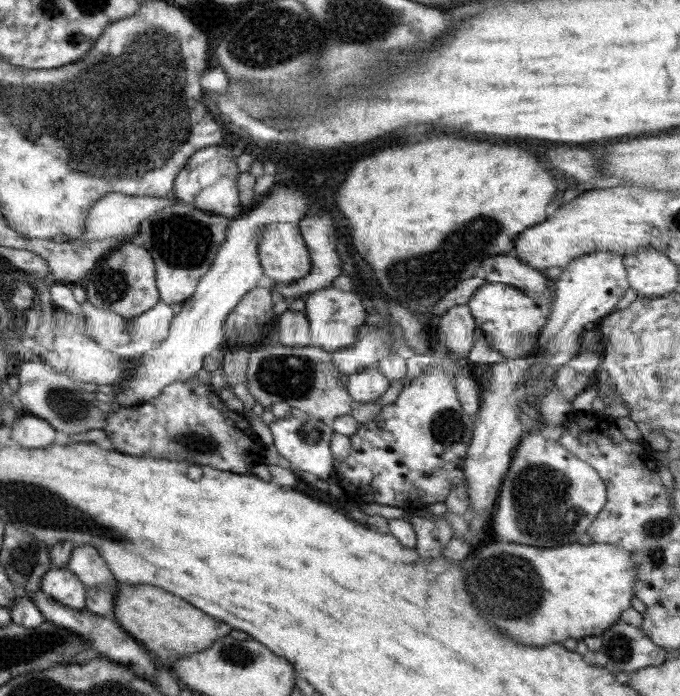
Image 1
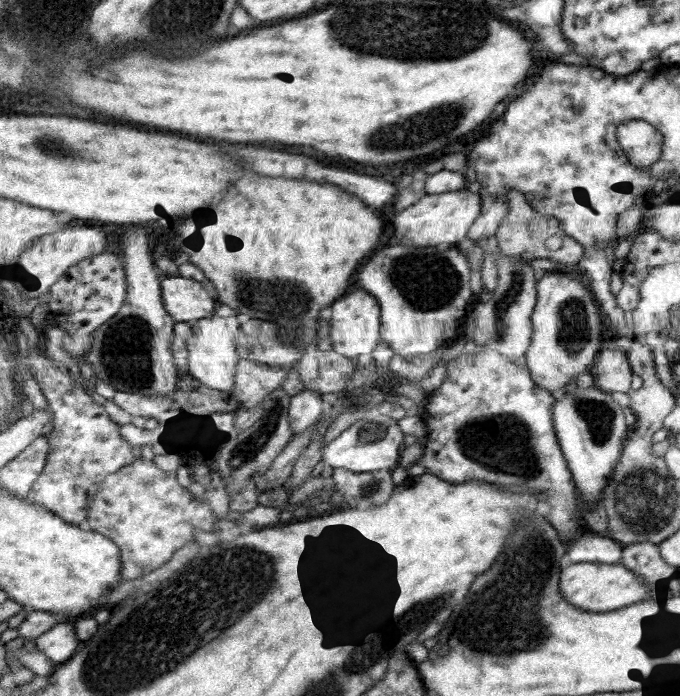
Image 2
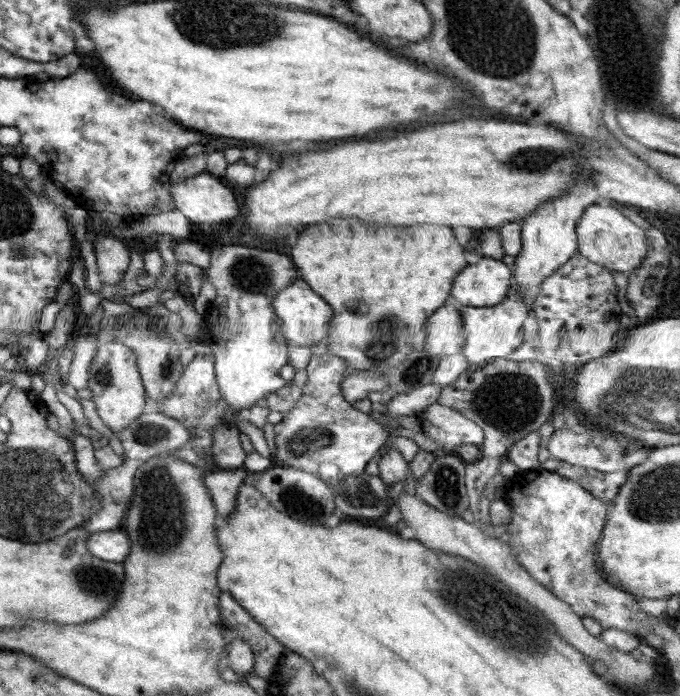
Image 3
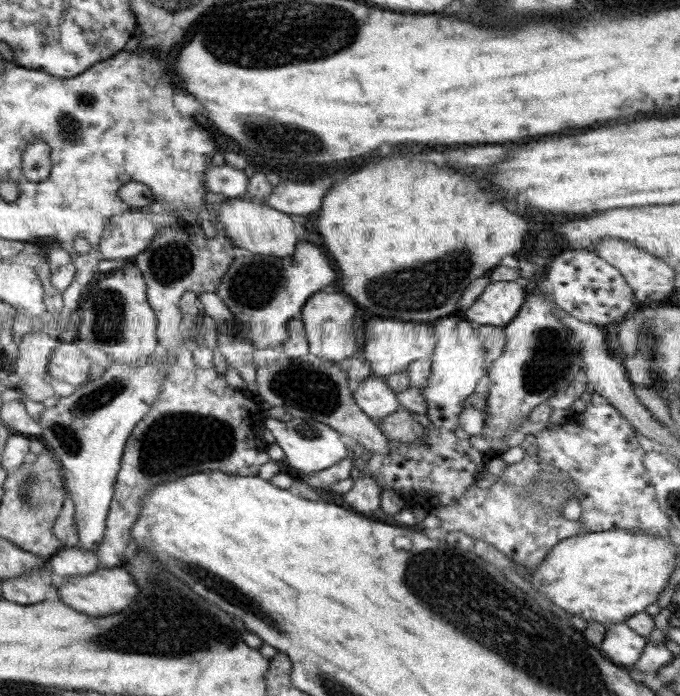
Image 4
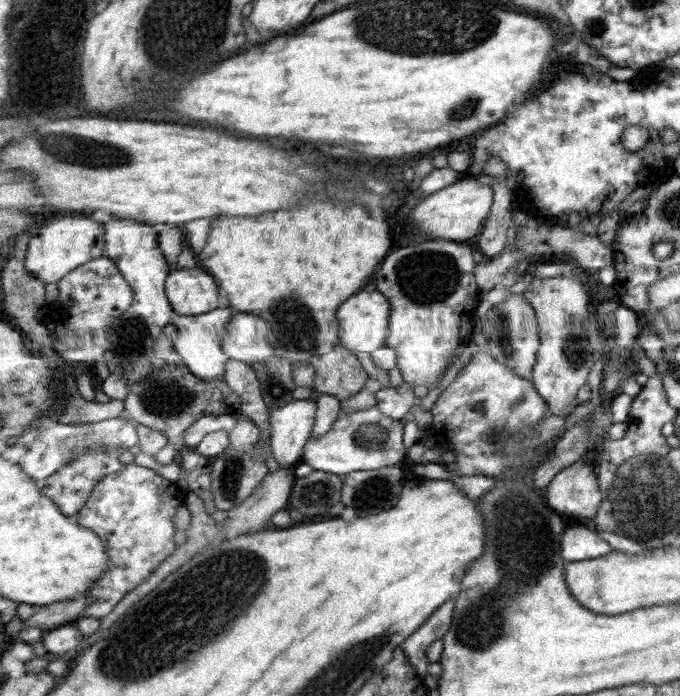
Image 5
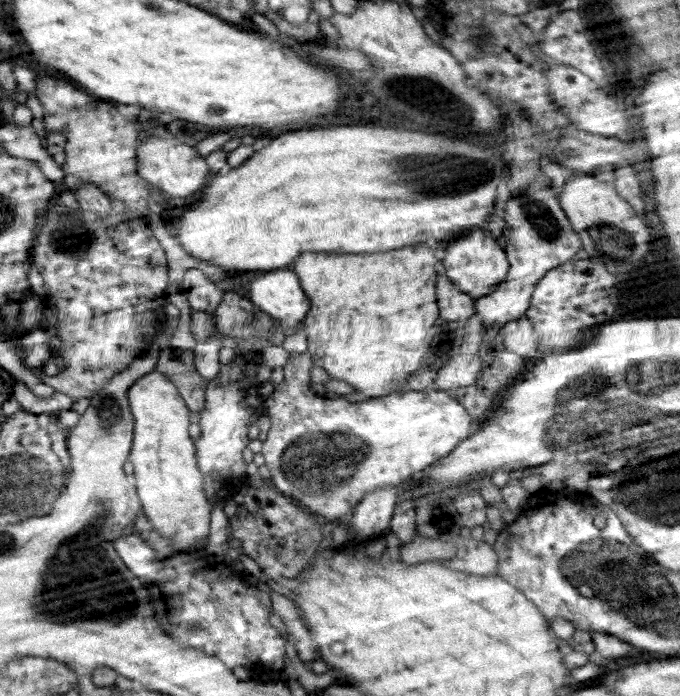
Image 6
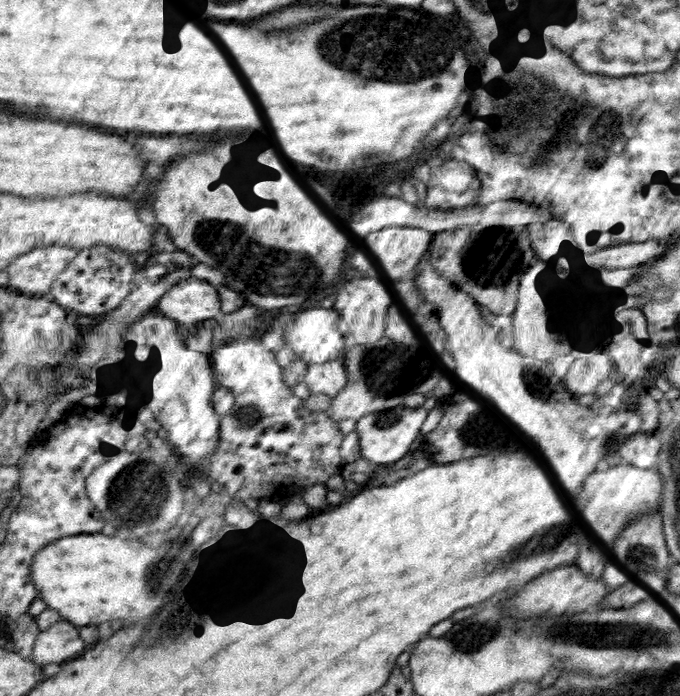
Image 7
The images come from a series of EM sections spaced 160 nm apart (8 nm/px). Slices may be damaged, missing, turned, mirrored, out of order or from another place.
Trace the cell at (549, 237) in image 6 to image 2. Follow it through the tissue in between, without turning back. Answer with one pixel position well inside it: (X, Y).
(211, 355)

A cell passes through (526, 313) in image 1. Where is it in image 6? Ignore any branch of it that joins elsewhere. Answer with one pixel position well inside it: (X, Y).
(477, 265)

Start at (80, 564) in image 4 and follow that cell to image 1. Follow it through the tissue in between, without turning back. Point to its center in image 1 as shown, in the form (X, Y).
(62, 585)

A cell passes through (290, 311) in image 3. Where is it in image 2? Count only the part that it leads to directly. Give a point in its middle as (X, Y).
(354, 322)

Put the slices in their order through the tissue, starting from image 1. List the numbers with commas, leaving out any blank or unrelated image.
1, 7, 4, 2, 5, 3, 6

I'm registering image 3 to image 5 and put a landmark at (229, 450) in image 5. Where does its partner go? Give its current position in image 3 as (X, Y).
(450, 450)

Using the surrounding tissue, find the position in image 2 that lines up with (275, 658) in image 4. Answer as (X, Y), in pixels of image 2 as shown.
(404, 658)

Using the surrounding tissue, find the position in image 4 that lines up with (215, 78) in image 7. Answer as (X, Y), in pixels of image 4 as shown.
(478, 89)

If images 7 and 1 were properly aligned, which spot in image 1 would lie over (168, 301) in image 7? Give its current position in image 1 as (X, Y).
(520, 308)

